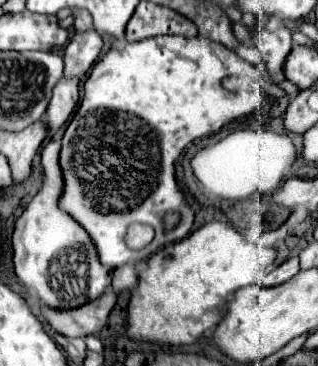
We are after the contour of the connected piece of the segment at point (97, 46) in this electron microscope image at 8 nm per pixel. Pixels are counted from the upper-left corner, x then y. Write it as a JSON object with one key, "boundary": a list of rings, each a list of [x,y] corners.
{"boundary":[[[95,30],[83,32],[83,34],[75,32],[75,36],[65,46],[63,76],[65,78],[81,78],[97,60],[101,48],[103,48],[103,40]]]}

